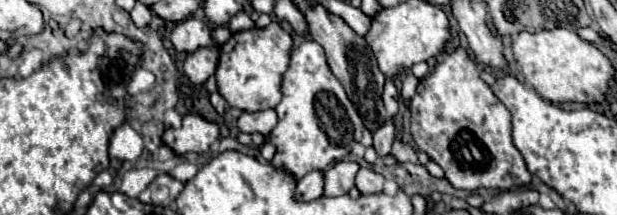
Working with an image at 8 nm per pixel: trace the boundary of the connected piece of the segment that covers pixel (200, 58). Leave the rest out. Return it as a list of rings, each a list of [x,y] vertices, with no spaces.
[[[204,47],[198,49],[196,53],[188,53],[184,61],[184,73],[194,85],[206,85],[206,81],[214,75],[218,67],[218,57],[220,53],[216,49]]]

